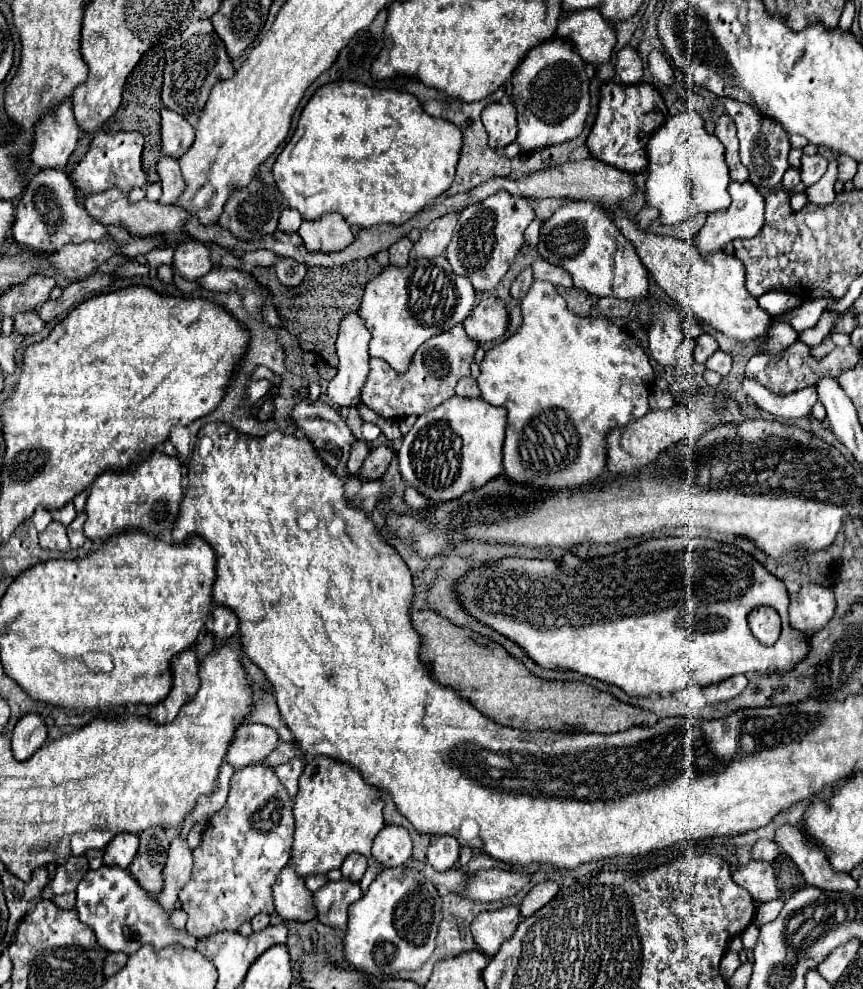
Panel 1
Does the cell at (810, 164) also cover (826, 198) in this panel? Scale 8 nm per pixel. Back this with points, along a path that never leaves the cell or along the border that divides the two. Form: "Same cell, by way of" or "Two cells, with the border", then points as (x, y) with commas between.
Two cells, with the border (807, 187), (815, 184), (824, 176), (829, 162)

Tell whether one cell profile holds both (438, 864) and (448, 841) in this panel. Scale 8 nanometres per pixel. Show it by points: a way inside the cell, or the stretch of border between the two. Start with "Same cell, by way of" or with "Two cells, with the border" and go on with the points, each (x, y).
Same cell, by way of (446, 858)

